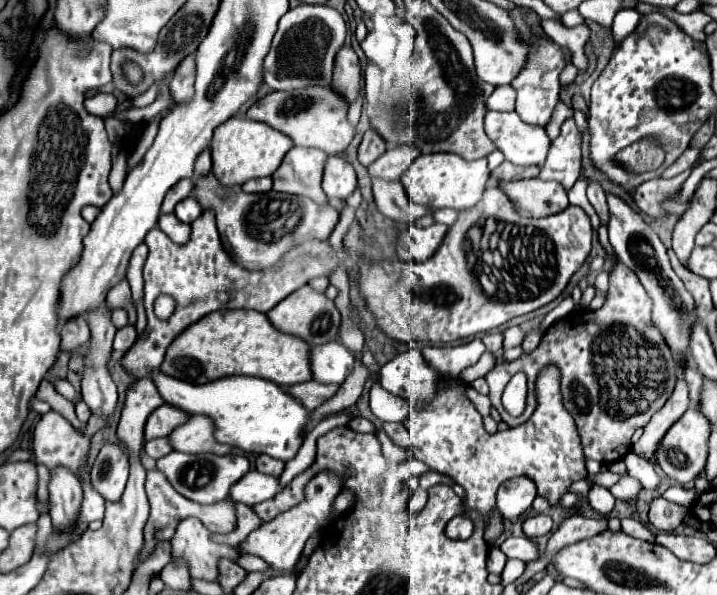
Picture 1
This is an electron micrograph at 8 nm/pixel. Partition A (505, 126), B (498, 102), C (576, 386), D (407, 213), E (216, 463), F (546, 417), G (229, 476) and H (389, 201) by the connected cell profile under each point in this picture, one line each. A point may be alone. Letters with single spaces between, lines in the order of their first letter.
A
B
C
D H
E G
F

